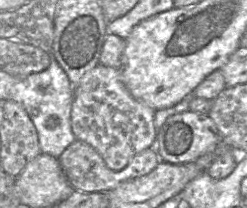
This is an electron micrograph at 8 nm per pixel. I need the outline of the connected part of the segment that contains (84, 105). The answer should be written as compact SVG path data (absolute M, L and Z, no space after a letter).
M96 65L86 72L74 87L71 110L71 127L76 139L91 145L113 170L123 169L130 160L145 149L154 147L157 129L154 125L155 110L135 99L122 81L121 68Z

